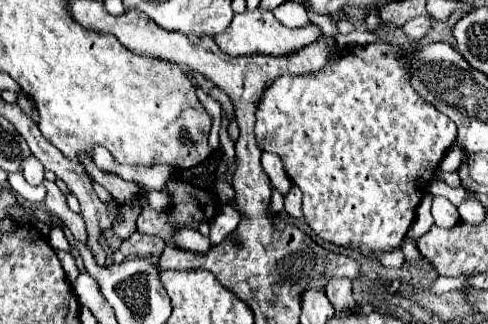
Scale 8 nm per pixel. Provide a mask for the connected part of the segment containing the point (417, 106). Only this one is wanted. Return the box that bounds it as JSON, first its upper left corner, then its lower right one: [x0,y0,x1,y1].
[255,41,457,251]

